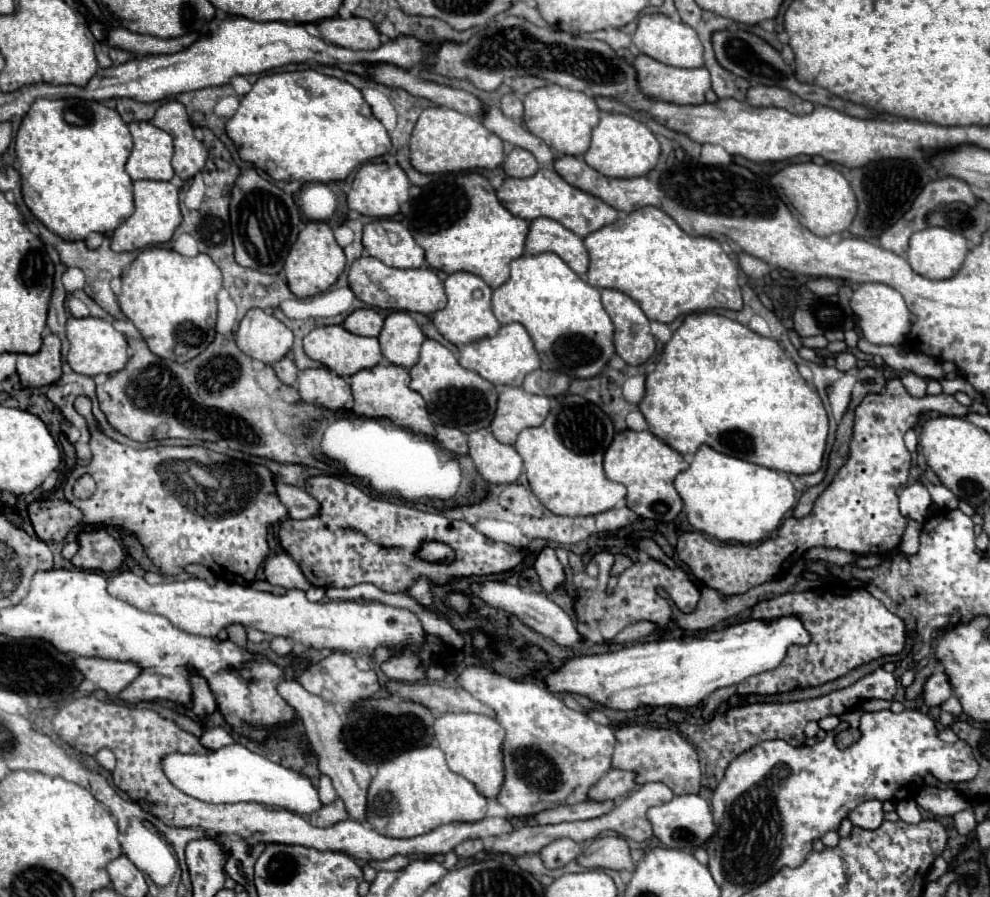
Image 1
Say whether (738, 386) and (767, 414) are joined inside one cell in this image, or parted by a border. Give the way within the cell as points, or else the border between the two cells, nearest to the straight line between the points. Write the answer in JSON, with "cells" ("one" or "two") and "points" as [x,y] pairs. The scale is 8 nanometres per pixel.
{"cells":"one","points":[[760,398]]}

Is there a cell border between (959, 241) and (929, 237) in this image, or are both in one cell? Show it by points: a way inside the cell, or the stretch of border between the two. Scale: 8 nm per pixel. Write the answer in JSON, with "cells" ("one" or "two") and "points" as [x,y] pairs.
{"cells":"one","points":[[944,242]]}

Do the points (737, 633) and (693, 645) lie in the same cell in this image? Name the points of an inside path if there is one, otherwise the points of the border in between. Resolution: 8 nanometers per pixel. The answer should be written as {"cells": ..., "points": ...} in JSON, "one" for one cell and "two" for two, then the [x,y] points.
{"cells":"one","points":[[730,636],[722,646]]}

